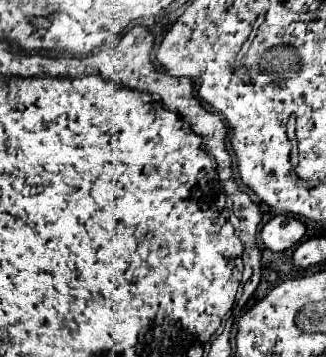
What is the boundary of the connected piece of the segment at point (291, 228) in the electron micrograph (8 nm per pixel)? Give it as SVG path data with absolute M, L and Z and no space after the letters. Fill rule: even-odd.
M273 216L261 230L265 246L273 252L293 248L305 234L305 224L293 216Z

